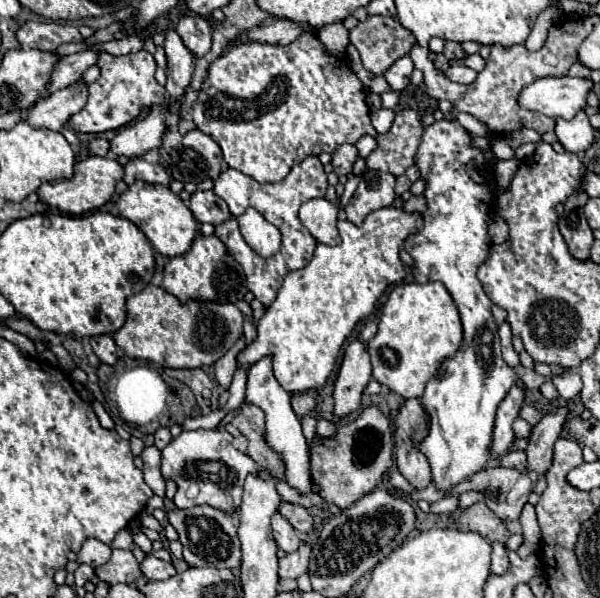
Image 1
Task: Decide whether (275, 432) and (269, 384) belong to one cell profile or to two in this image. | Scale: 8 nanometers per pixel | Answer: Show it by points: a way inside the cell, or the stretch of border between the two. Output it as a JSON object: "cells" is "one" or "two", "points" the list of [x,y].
{"cells":"one","points":[[278,417]]}

